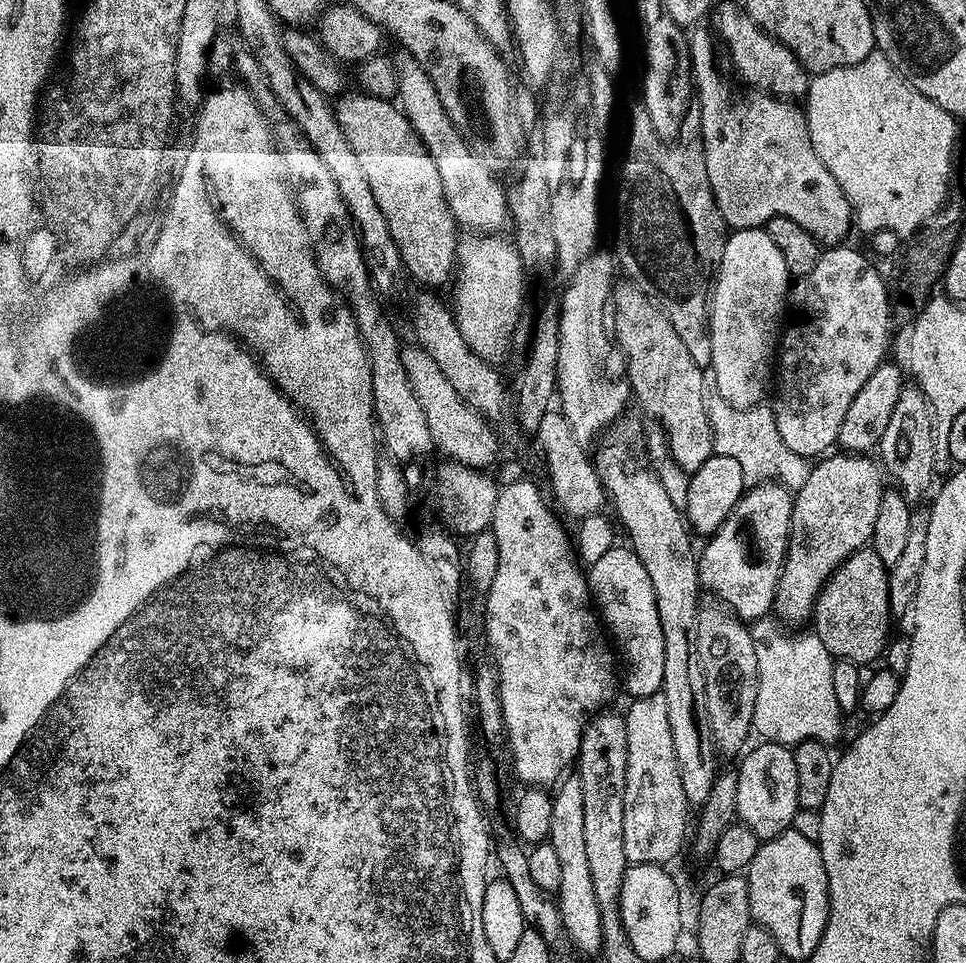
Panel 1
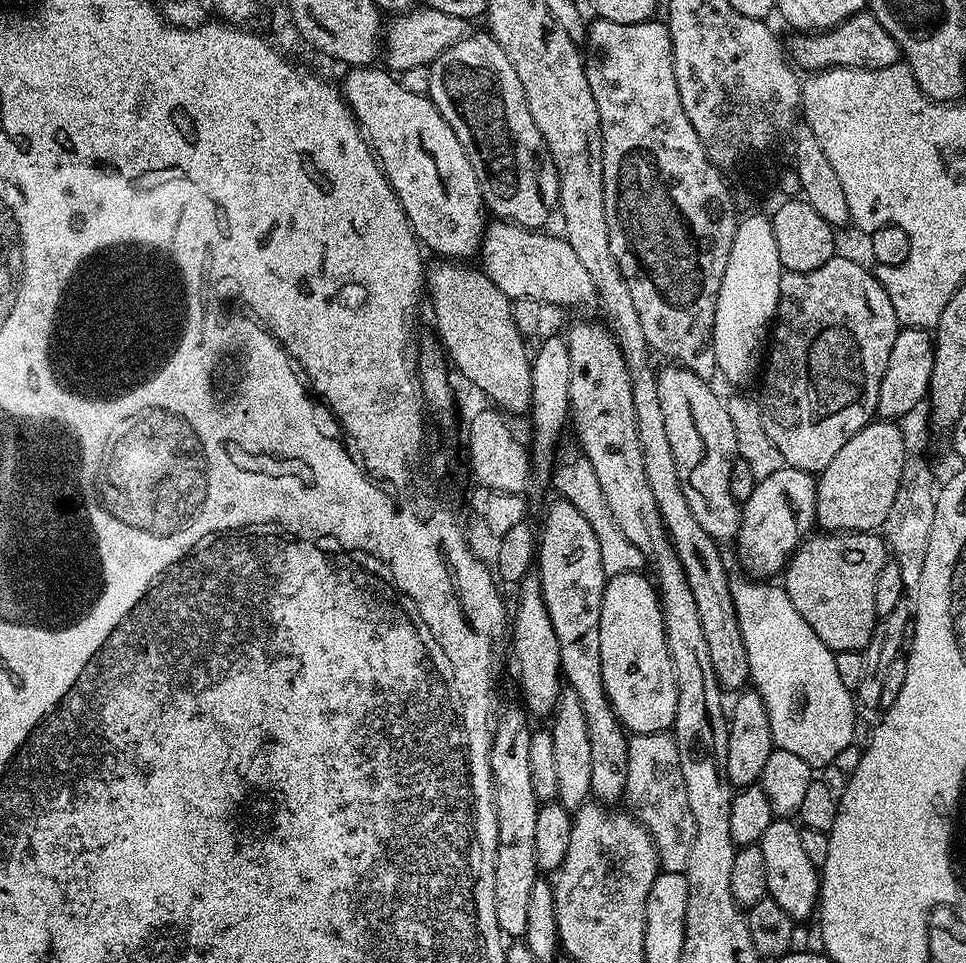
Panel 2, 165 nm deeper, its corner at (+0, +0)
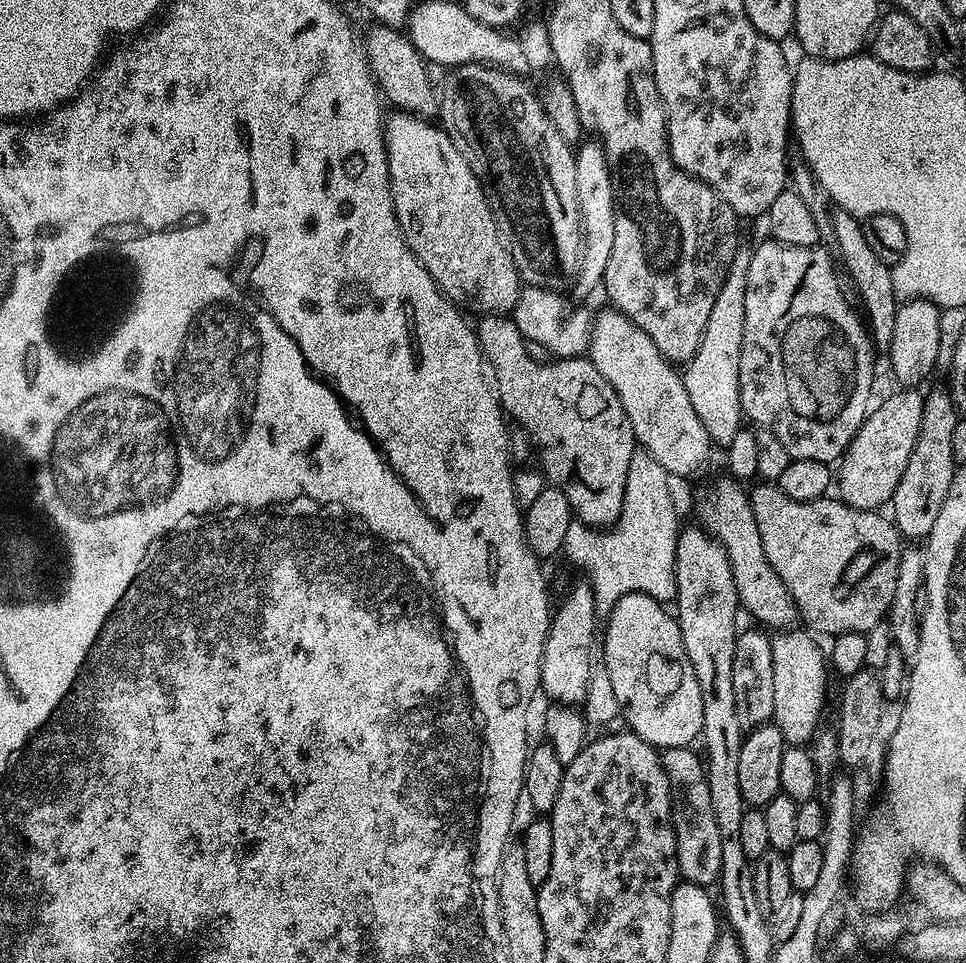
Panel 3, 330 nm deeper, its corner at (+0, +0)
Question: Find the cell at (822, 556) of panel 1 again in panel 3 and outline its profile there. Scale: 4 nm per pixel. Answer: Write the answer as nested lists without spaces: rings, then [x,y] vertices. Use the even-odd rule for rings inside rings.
[[[905,387],[896,391],[900,392],[890,393],[864,417],[862,426],[848,443],[848,449],[839,461],[839,499],[855,508],[876,510],[887,505],[902,478],[902,470],[906,470],[906,462],[910,462],[910,454],[914,454],[914,442],[918,442],[918,428],[922,426],[925,393]]]

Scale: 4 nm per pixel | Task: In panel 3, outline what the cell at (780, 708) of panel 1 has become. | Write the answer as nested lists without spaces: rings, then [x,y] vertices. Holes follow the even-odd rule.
[[[784,630],[772,639],[774,650],[774,723],[792,746],[809,743],[819,729],[826,698],[828,662],[809,633]]]

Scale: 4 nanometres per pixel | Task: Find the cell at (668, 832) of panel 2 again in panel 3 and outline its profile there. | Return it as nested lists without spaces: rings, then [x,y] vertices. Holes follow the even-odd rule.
[[[691,747],[665,748],[660,761],[668,775],[668,781],[672,783],[672,829],[676,835],[676,853],[681,877],[689,884],[712,886],[719,881],[722,870],[722,838],[718,834],[718,822],[714,822],[714,810],[710,806],[710,786],[705,765],[701,757],[696,757],[692,751]]]

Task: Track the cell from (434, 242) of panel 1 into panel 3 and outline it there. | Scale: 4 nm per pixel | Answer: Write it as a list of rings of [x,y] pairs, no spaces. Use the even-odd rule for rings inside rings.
[[[488,314],[481,320],[484,321],[475,325],[474,331],[485,361],[490,365],[490,376],[494,381],[494,391],[500,407],[528,431],[528,436],[540,455],[538,464],[547,483],[566,494],[566,502],[570,502],[575,519],[599,529],[615,524],[622,514],[626,478],[638,451],[636,435],[630,426],[630,418],[626,418],[626,410],[622,410],[618,394],[610,382],[598,374],[591,359],[578,355],[557,359],[554,362],[556,364],[539,364],[528,353],[529,345],[512,318],[504,314]]]

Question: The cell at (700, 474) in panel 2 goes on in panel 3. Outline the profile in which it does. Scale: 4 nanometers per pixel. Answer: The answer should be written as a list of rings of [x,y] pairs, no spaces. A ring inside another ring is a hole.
[[[735,479],[720,480],[713,490],[712,496],[704,496],[700,500],[700,520],[705,532],[712,536],[726,550],[726,558],[730,558],[730,570],[734,574],[734,586],[740,599],[741,609],[753,616],[757,625],[768,630],[788,630],[797,623],[798,613],[794,606],[794,598],[786,590],[782,578],[774,574],[774,566],[766,562],[766,550],[762,550],[762,538],[758,534],[758,522],[754,522],[754,510],[747,491],[743,492],[741,485]]]

